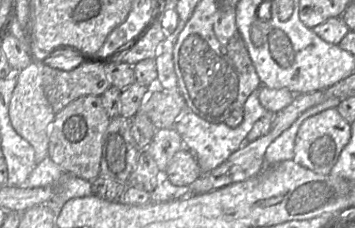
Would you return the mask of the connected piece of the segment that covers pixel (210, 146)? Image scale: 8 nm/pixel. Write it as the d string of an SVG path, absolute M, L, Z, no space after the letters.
M259 90L251 93L243 106L243 110L243 122L236 128L230 128L225 123L210 123L192 111L185 111L174 123L172 128L179 133L184 148L193 154L202 173L208 173L225 162L232 153L241 147L254 123L270 113L259 101Z

